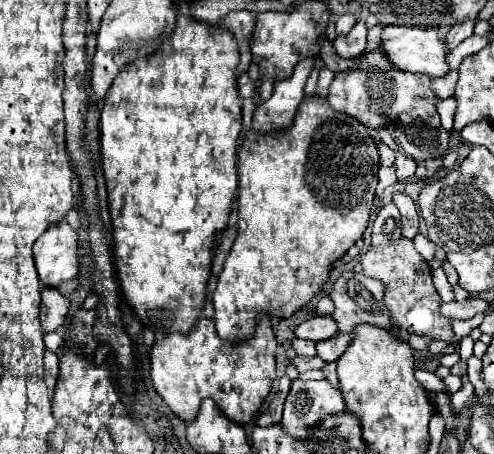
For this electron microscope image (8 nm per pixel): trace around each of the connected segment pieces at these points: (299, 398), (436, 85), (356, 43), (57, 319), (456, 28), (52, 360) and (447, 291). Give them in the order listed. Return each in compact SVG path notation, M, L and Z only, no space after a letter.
M295 380L285 400L281 424L291 436L305 438L305 430L321 422L327 414L345 410L339 388L325 380Z
M451 70L447 76L433 80L433 90L439 92L439 98L447 98L447 96L451 96L455 92L457 76L459 76L459 72L457 70Z
M357 22L347 36L337 36L333 40L333 46L343 58L353 58L361 54L367 46L367 26L363 22Z
M43 288L39 315L42 330L53 332L55 328L62 326L67 319L70 304L70 300L63 296L57 288Z
M465 18L465 22L453 24L451 30L449 30L447 36L445 36L447 50L453 50L459 42L463 42L465 38L469 38L469 36L473 34L473 26L475 26L475 20L471 20L471 18Z
M45 350L45 382L47 382L49 390L55 390L57 374L59 374L59 360L57 360L57 354Z
M435 268L433 270L433 284L435 284L435 290L437 294L441 296L443 302L451 302L453 300L453 288L445 276L445 272L441 268Z

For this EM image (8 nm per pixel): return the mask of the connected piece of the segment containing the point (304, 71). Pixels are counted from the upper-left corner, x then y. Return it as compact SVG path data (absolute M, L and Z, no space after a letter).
M315 56L301 60L289 78L275 82L273 96L269 100L257 104L251 130L267 134L267 132L283 130L291 124L291 120L305 96L303 88L309 78L309 72L313 70L313 62L315 62Z

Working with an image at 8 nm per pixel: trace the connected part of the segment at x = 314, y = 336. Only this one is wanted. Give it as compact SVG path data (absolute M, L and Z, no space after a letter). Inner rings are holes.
M313 316L303 320L297 328L295 328L295 336L297 338L307 338L313 342L319 340L327 340L331 336L335 336L339 332L335 320L331 316Z

